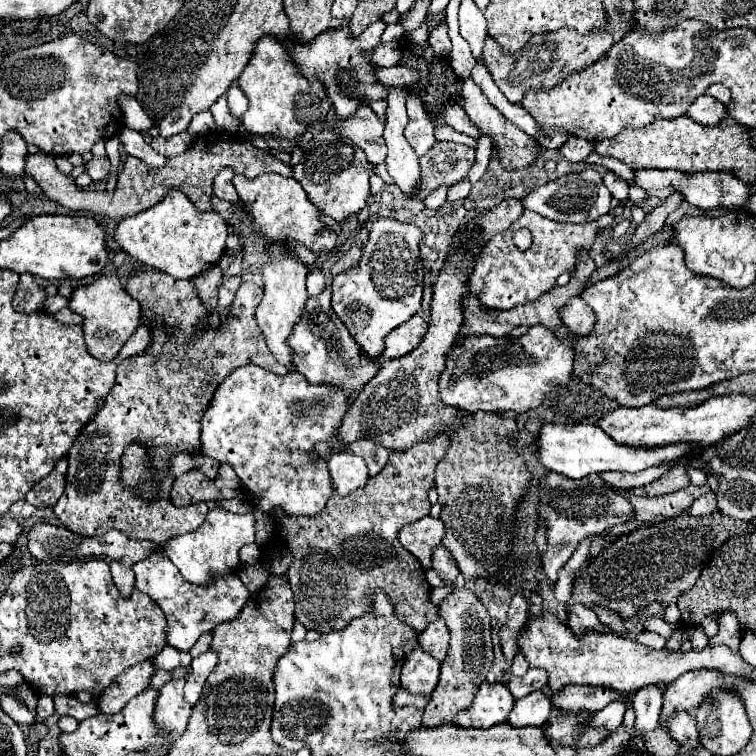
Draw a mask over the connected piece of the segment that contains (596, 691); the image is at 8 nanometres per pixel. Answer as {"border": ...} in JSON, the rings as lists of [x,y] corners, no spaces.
{"border":[[[569,684],[561,690],[557,690],[555,694],[551,694],[551,702],[557,708],[563,710],[589,710],[589,712],[597,712],[601,708],[605,708],[609,702],[613,700],[629,700],[625,694],[615,692],[611,688],[601,688],[601,686],[577,686],[577,684]]]}

